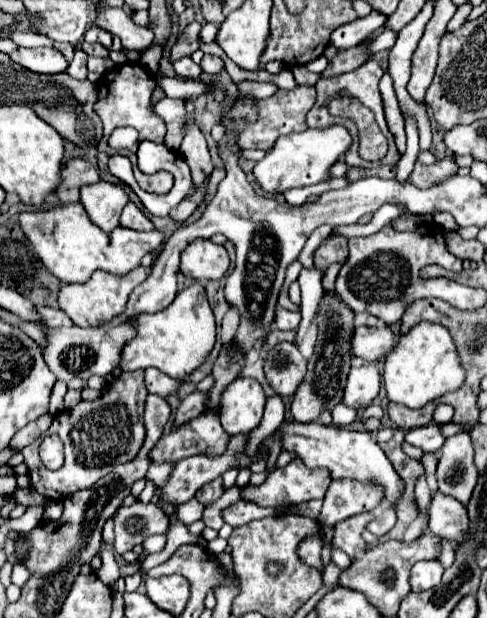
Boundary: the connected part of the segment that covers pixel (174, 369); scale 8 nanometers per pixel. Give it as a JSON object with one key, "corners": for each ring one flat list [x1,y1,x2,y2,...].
{"corners":[[192,284,178,292,174,302,166,310,160,310,156,314,140,314,140,318,136,320,136,328,138,336,124,346,120,362,120,368,124,372,154,366,158,370,164,370,172,378,184,380,198,366,204,364,216,342,214,314,200,284]]}

